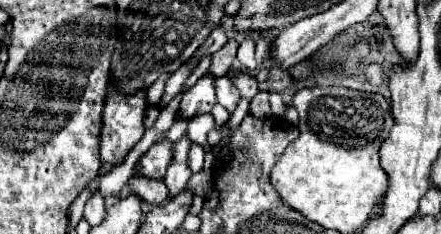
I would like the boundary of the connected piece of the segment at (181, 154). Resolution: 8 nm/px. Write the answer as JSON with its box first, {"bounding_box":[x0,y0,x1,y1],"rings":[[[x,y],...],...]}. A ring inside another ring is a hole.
{"bounding_box":[165,137,191,199],"rings":[[[183,137],[181,141],[177,141],[175,143],[175,149],[173,149],[173,163],[171,163],[171,167],[167,169],[167,175],[165,175],[165,185],[167,185],[167,189],[169,189],[169,197],[173,199],[173,197],[177,197],[177,193],[181,193],[185,187],[187,187],[187,183],[189,183],[189,179],[191,179],[191,169],[189,169],[189,165],[187,165],[187,153],[189,153],[189,145],[191,145],[191,141],[189,141],[189,137]]]}

